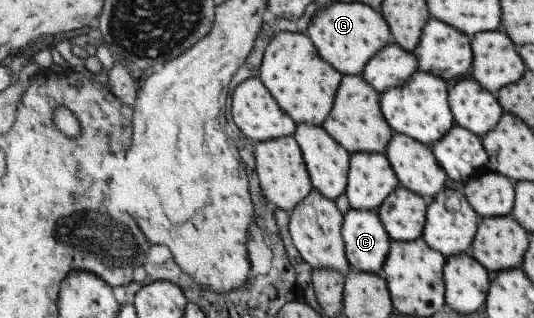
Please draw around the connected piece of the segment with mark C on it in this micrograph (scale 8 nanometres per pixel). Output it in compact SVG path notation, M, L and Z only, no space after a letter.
M350 208L343 217L341 233L346 258L353 270L380 272L392 239L376 211Z

